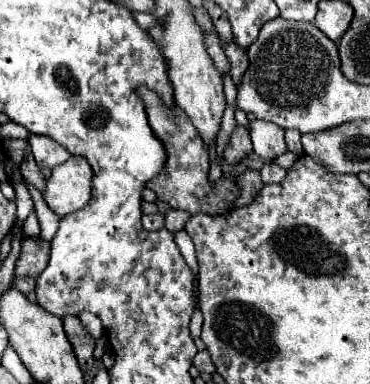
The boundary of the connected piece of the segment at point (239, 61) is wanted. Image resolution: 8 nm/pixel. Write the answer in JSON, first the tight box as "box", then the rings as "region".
{"box":[222,40,248,82],"region":[[[234,40],[228,42],[228,44],[222,42],[222,46],[224,46],[224,54],[226,54],[228,60],[230,60],[230,74],[232,74],[232,80],[238,82],[238,80],[242,78],[242,72],[246,72],[246,68],[248,68],[246,50],[240,48],[238,44],[234,44]]]}

